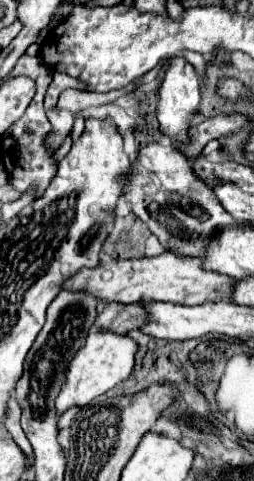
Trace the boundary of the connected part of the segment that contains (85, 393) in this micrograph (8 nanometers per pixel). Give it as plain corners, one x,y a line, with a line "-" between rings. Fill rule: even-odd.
97,332
89,334
83,348
75,354
67,368
67,384
63,386
57,398
57,412
63,414
71,406
87,406
101,394
115,388
119,382
127,380
135,366
135,354
139,344
127,336
117,332

